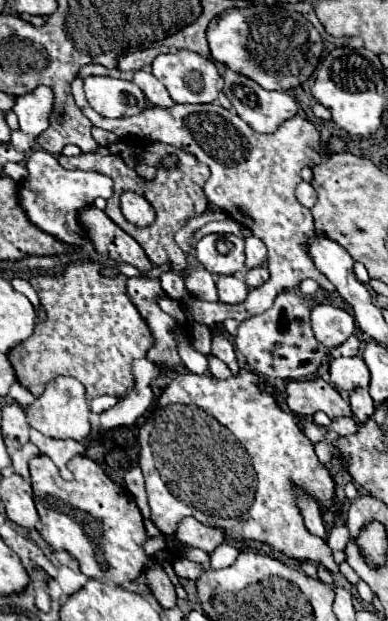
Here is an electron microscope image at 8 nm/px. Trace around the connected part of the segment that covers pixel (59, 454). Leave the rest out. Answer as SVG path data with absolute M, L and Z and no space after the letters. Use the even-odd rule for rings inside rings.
M30 429L30 441L40 449L42 455L50 457L58 467L66 467L72 457L84 455L84 445L74 439L52 439L36 429Z

